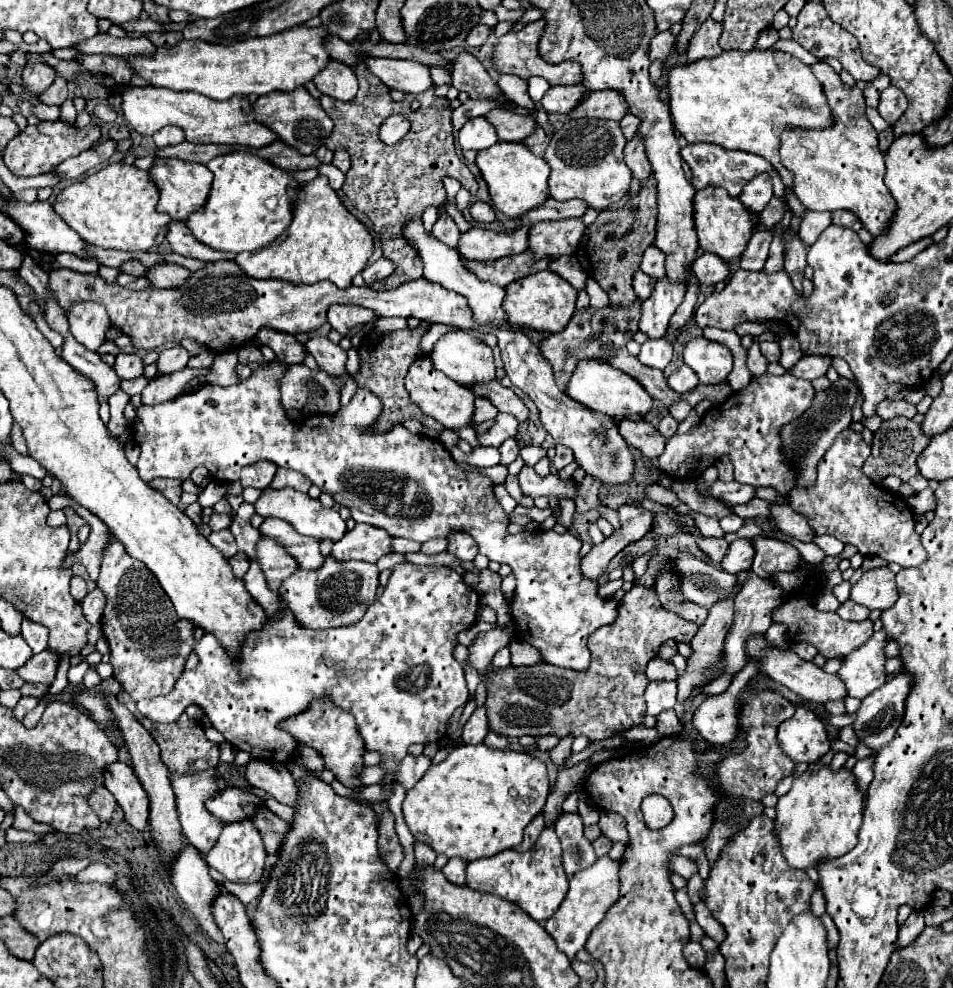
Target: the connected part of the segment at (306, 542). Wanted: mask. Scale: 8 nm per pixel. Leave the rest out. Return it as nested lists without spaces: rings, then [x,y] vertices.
[[[268,517],[260,525],[260,533],[278,541],[286,549],[286,553],[296,559],[300,569],[316,569],[324,563],[324,557],[318,549],[318,541],[298,535],[298,531],[294,531],[294,527],[290,527],[290,523],[286,521]]]

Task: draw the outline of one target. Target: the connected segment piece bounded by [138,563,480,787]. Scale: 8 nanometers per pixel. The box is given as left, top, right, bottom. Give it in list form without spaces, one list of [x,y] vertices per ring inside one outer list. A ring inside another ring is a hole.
[[[414,563],[396,565],[392,577],[376,601],[368,607],[362,621],[340,629],[312,631],[296,623],[288,609],[280,617],[270,619],[268,625],[250,635],[250,641],[242,649],[238,661],[226,655],[224,647],[210,633],[202,641],[196,641],[196,653],[200,663],[184,671],[174,689],[158,699],[144,699],[138,703],[138,711],[156,723],[174,723],[188,705],[198,705],[208,715],[210,723],[240,751],[248,751],[252,757],[286,763],[296,749],[296,739],[278,729],[280,719],[306,711],[312,697],[330,697],[340,709],[350,711],[356,717],[358,729],[364,737],[366,749],[378,749],[382,753],[382,767],[388,771],[384,787],[392,787],[396,765],[406,757],[406,749],[412,743],[436,743],[446,733],[446,723],[452,713],[468,701],[468,687],[462,665],[454,659],[456,637],[460,631],[472,627],[480,607],[478,593],[468,587],[462,577],[450,567],[426,567]]]

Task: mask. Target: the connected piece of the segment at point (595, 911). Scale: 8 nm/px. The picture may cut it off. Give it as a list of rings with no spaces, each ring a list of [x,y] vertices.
[[[610,855],[598,857],[596,863],[588,869],[582,869],[578,875],[570,877],[570,889],[558,907],[558,911],[546,921],[544,929],[554,937],[558,949],[574,959],[576,951],[580,951],[592,933],[592,929],[606,917],[608,909],[620,897],[620,863],[610,859]]]

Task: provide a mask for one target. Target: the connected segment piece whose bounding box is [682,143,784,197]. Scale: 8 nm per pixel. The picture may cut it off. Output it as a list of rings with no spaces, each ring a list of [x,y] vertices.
[[[688,143],[682,149],[682,159],[692,169],[692,185],[696,189],[704,189],[706,185],[718,185],[718,187],[724,187],[730,195],[738,197],[738,193],[742,193],[742,189],[748,181],[752,181],[760,173],[770,173],[772,185],[774,185],[774,197],[784,195],[784,187],[782,187],[782,179],[780,179],[778,171],[760,155],[752,155],[752,153],[744,153],[744,151],[728,151],[714,143]]]

